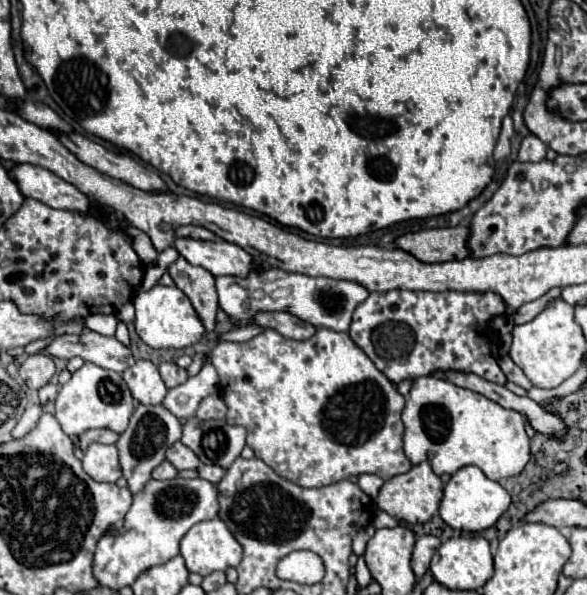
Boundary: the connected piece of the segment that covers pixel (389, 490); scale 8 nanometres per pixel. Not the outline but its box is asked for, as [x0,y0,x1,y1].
[376,462,442,524]

